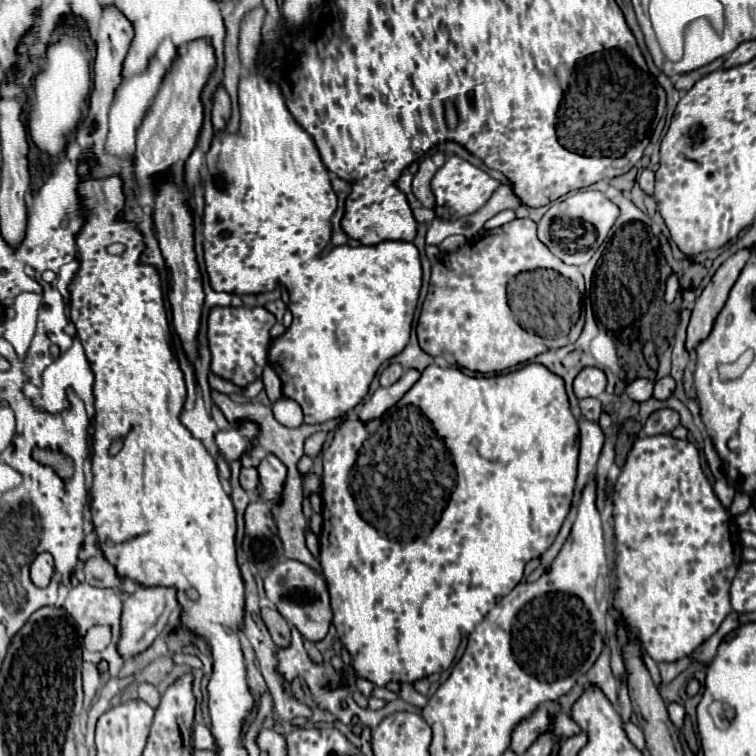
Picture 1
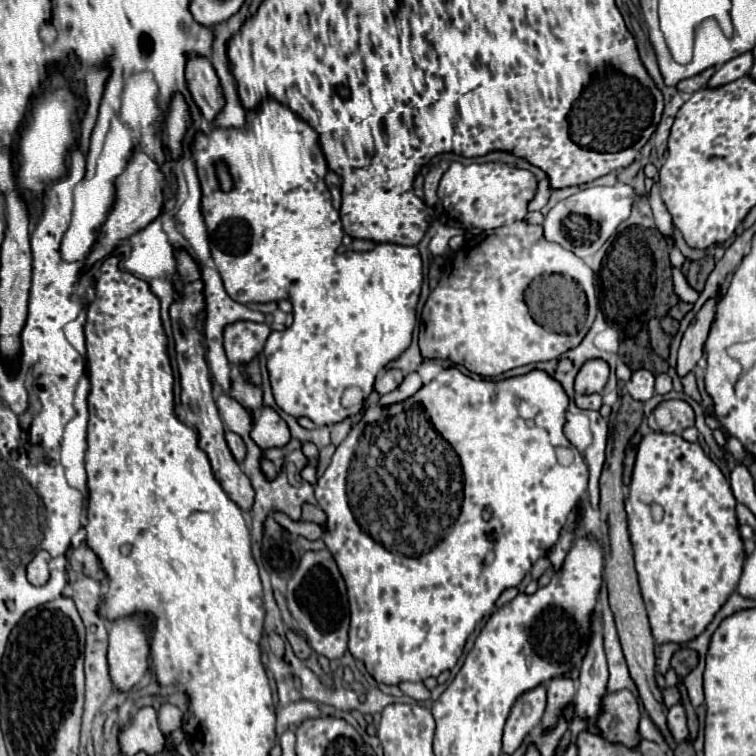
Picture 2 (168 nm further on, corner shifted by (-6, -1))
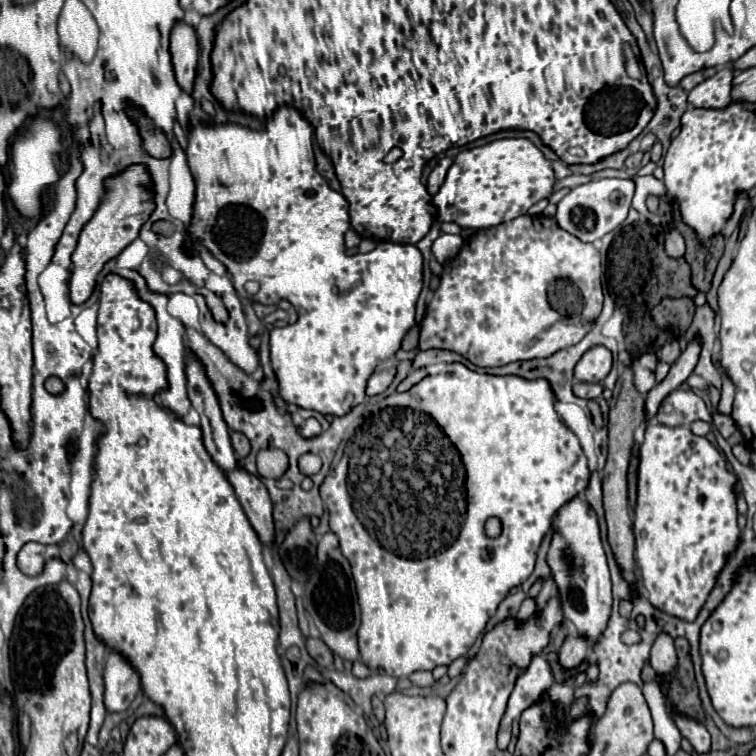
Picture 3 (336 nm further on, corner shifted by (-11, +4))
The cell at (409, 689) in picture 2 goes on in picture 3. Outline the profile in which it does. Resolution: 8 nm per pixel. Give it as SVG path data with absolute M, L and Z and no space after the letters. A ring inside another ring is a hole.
M416 671L410 675L410 681L418 687L430 687L434 683L434 677L430 671Z

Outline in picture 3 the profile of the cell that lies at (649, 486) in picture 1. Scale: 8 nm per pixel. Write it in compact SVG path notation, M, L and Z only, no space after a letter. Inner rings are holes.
M648 425L646 427L646 435L644 435L644 443L640 447L640 465L638 465L638 505L635 506L633 521L635 535L635 558L638 567L640 567L640 575L642 575L642 591L648 597L648 601L652 605L656 605L656 609L670 613L674 617L686 619L686 621L694 621L698 611L702 609L708 593L712 591L712 585L716 585L716 573L720 573L720 569L724 567L724 559L726 555L738 545L738 523L736 523L736 495L734 495L734 483L736 483L736 475L730 473L726 469L726 461L720 455L720 451L706 439L706 437L698 437L694 435L688 427L668 427L668 425Z

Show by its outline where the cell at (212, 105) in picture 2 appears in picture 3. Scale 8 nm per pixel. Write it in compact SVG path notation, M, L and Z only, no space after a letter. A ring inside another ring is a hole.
M176 21L170 33L170 57L174 65L174 77L182 91L192 93L192 81L198 65L198 37L192 25Z

